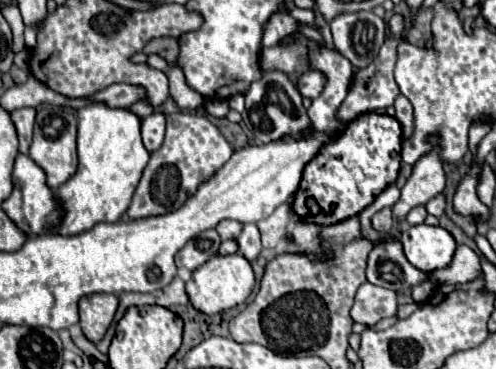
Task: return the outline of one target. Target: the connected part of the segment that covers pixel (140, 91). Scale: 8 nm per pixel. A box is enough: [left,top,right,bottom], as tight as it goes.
[91,83,147,107]

